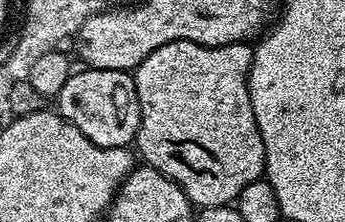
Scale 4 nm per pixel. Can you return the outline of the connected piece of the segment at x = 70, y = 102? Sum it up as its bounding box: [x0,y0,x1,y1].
[56,66,140,148]

